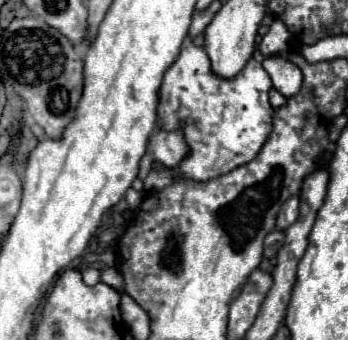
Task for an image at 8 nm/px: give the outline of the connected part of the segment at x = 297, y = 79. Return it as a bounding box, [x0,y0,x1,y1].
[262,56,302,98]

